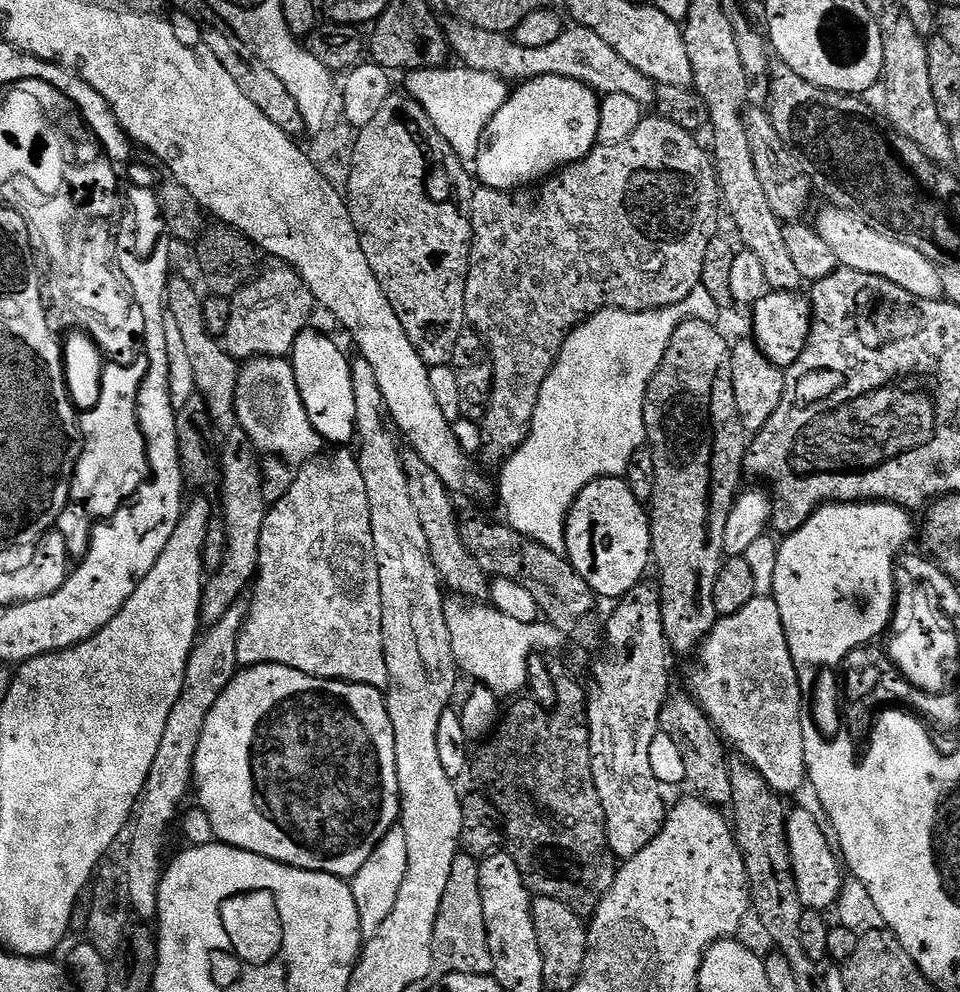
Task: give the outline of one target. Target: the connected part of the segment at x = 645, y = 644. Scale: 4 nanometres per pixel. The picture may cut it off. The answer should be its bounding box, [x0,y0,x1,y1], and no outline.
[586,582,672,858]

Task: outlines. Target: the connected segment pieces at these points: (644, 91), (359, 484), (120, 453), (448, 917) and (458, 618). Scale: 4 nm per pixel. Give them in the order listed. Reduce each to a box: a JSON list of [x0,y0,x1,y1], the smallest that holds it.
[[446,19,658,106],[238,450,388,690],[58,358,149,562],[432,854,494,976],[444,598,541,698]]

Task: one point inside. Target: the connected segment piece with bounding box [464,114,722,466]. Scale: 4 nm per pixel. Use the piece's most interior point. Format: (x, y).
(627, 227)

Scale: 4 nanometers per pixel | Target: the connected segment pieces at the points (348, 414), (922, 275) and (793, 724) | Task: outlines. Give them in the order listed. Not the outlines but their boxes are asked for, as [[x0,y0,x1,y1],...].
[[290,326,356,446],[818,207,944,300],[688,598,808,794]]

